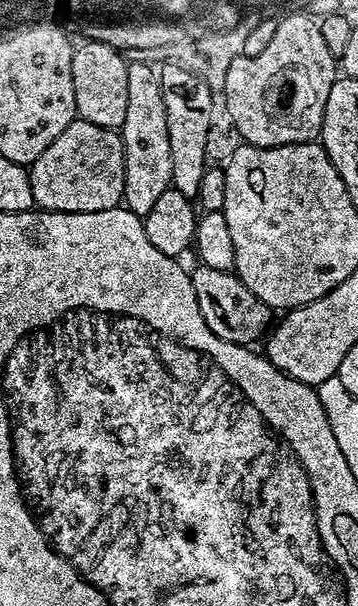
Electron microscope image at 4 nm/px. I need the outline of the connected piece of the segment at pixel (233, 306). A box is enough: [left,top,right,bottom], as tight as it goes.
[190,264,272,347]

